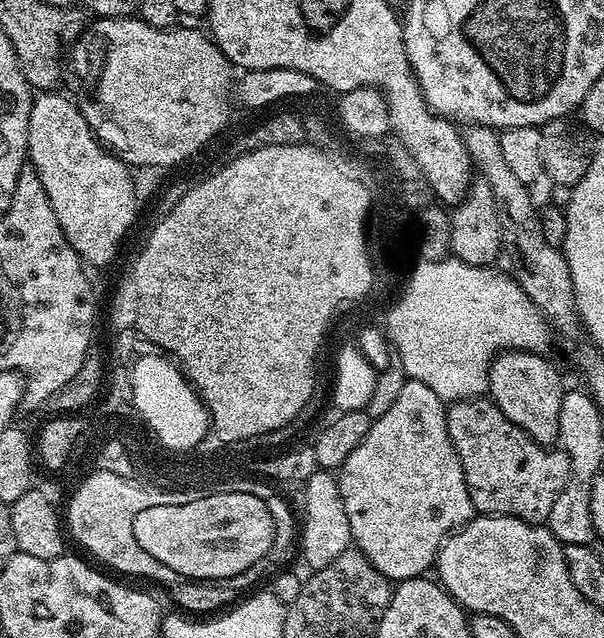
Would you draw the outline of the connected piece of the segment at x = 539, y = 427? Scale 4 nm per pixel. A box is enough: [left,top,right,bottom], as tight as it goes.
[489,350,565,446]

